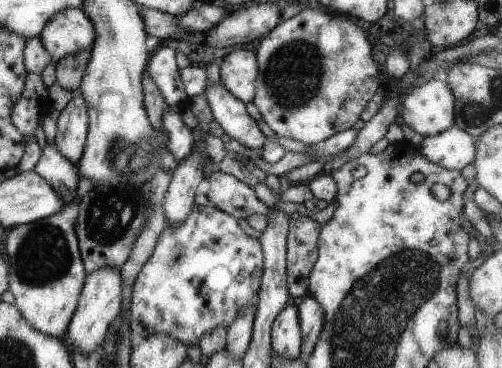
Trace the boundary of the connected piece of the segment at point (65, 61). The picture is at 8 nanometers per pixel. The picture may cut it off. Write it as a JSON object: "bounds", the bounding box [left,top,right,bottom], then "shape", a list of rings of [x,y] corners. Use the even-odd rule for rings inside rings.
{"bounds":[55,50,90,92],"shape":[[[81,50],[61,58],[55,63],[55,83],[63,90],[78,92],[89,58],[90,50]]]}

